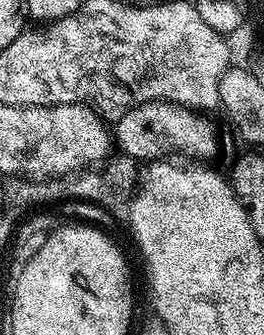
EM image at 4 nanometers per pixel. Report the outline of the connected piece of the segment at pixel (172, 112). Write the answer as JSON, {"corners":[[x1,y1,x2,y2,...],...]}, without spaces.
{"corners":[[151,101,129,109,118,119,115,140,128,157,161,160,175,152,191,152,195,158,211,158,217,152,217,130,204,113,173,102]]}

